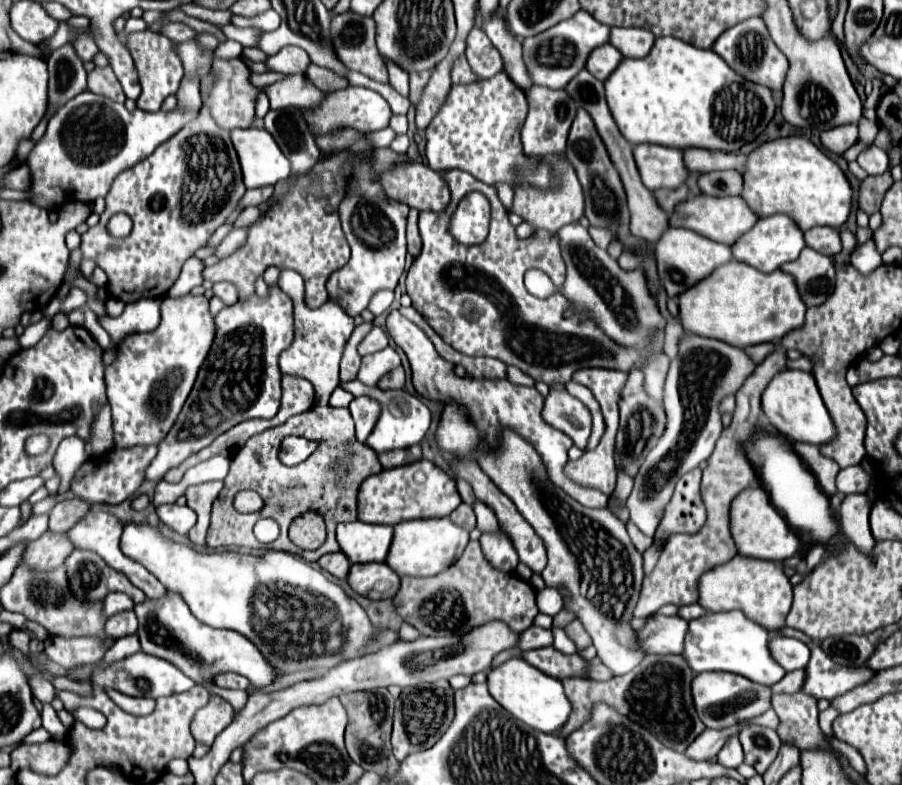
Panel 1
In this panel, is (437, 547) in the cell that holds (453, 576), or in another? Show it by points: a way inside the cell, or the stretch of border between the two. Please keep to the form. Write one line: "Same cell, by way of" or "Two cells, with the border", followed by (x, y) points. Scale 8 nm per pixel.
Two cells, with the border (401, 578), (422, 578), (440, 574), (456, 562), (456, 559), (461, 556), (462, 551), (465, 551), (470, 541)

